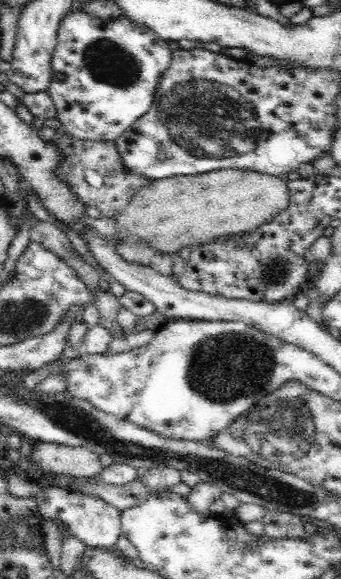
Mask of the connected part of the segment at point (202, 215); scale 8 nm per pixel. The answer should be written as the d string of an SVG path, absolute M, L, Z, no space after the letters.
M212 171L208 175L170 176L166 179L153 180L148 187L142 187L126 204L126 209L118 217L118 233L116 239L132 237L146 241L148 245L160 249L158 252L172 253L191 243L206 243L212 237L222 233L250 232L258 225L272 221L280 212L288 209L289 198L288 179L260 173L257 171Z

